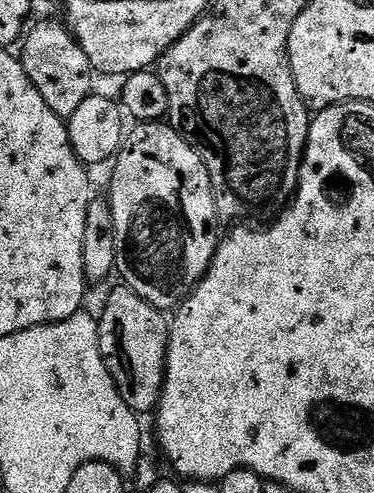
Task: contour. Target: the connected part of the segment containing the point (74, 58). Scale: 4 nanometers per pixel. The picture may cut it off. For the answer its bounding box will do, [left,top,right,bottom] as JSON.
[19,20,94,117]

